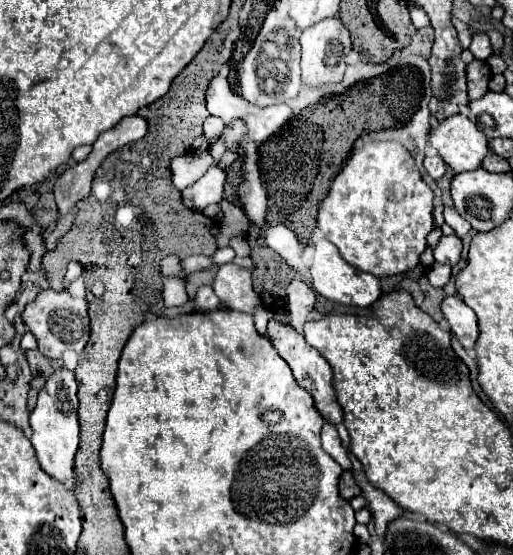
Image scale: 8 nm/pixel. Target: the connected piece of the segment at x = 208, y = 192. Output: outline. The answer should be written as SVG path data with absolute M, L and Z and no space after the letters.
M212 165L204 177L182 191L182 205L188 211L202 213L208 205L220 203L224 199L224 181L226 173L218 165Z

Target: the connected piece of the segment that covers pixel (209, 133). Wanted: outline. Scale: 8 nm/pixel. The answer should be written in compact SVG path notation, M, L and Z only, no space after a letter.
M209 116L204 121L204 133L206 133L206 137L208 137L210 143L220 135L222 129L224 129L224 123L222 123L218 117Z

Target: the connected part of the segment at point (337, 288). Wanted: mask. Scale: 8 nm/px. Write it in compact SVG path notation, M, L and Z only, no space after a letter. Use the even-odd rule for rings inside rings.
M322 239L314 245L314 261L312 261L312 287L326 299L342 303L342 305L356 305L356 307L368 307L380 297L380 283L376 277L362 273L348 265L344 259L340 259L338 247L330 243L328 239Z

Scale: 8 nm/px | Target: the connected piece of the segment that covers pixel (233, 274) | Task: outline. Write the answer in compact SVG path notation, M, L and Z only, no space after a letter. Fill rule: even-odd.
M236 263L218 267L212 289L222 299L222 303L228 305L228 309L256 313L256 309L260 307L260 295L252 289L250 271L238 267Z

